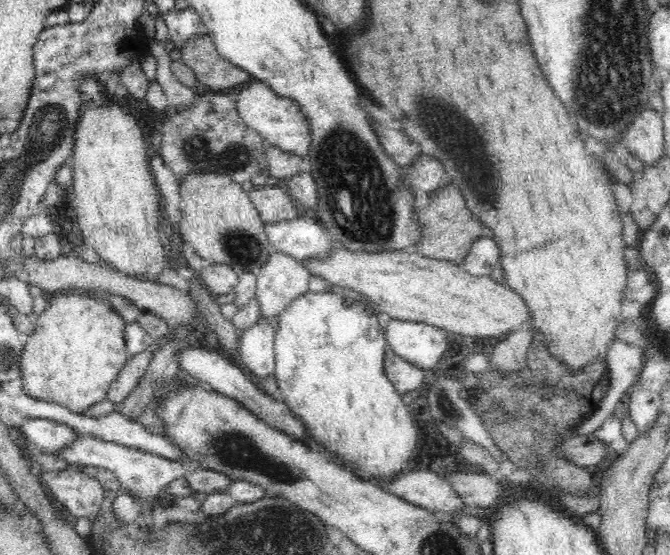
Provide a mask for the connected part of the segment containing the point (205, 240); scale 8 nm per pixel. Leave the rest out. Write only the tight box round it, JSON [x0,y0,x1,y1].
[178,171,270,274]

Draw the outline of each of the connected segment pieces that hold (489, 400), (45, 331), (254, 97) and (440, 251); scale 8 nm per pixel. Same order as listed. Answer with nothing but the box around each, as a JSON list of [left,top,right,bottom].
[[470,339,609,494],[21,293,130,413],[236,81,311,157],[414,181,491,264]]

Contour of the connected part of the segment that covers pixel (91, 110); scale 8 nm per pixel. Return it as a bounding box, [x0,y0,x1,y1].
[70,100,169,283]

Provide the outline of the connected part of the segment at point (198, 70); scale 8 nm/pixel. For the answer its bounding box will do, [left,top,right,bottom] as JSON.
[180,34,252,92]

